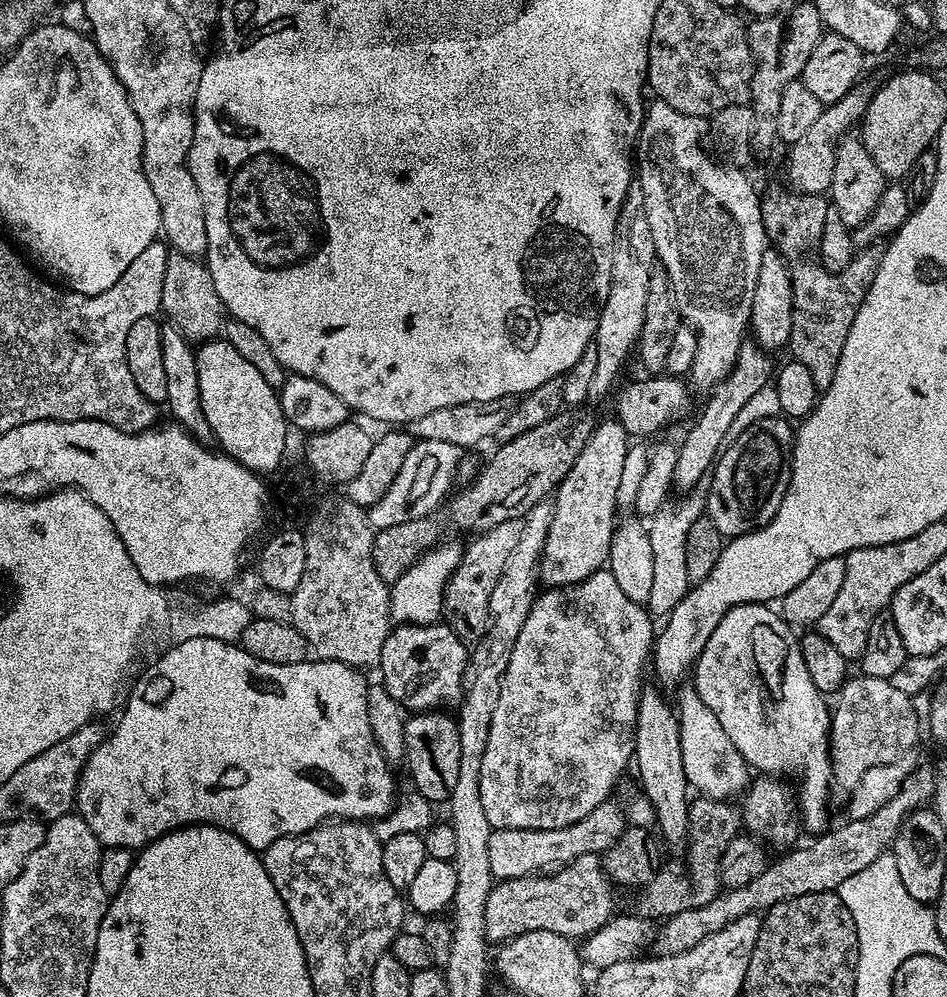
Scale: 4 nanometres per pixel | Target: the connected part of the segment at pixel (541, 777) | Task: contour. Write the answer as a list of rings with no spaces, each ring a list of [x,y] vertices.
[[[601,570],[601,571],[598,571],[598,572],[595,572],[595,573],[594,573],[594,574],[590,574],[590,578],[586,578],[586,579],[585,579],[585,580],[583,580],[583,581],[582,581],[582,582],[578,582],[578,583],[577,583],[577,584],[571,584],[571,585],[570,585],[570,586],[562,586],[562,587],[561,587],[561,588],[548,588],[548,589],[547,589],[547,590],[544,590],[544,591],[541,591],[541,592],[540,592],[540,593],[539,593],[539,595],[537,595],[537,596],[536,596],[536,598],[535,598],[535,604],[534,604],[534,605],[533,605],[533,607],[532,607],[532,609],[531,609],[531,610],[530,610],[530,612],[529,612],[529,617],[528,617],[528,618],[526,618],[526,622],[524,622],[524,623],[523,623],[523,625],[522,625],[522,630],[520,630],[520,631],[519,631],[519,635],[518,635],[518,640],[517,640],[517,642],[516,642],[516,643],[515,643],[515,645],[514,645],[514,652],[513,652],[513,654],[512,654],[512,655],[511,655],[511,657],[510,657],[510,664],[509,664],[509,665],[508,665],[508,666],[507,666],[507,668],[506,668],[506,672],[505,672],[505,674],[504,674],[504,677],[503,677],[503,678],[502,678],[502,680],[501,680],[501,690],[500,690],[500,691],[499,691],[499,693],[498,693],[498,702],[496,702],[496,703],[495,703],[495,709],[494,709],[494,716],[493,716],[493,718],[492,718],[492,719],[491,719],[491,721],[490,721],[490,734],[489,734],[489,737],[488,737],[488,739],[487,739],[487,745],[486,745],[486,752],[485,752],[485,754],[483,754],[483,755],[482,755],[482,772],[481,772],[481,798],[482,798],[482,805],[483,805],[483,809],[484,809],[484,810],[486,810],[486,818],[488,818],[488,819],[489,819],[489,822],[490,822],[490,824],[491,824],[491,825],[493,825],[493,826],[503,826],[503,827],[506,827],[506,828],[541,828],[541,829],[542,829],[542,830],[554,830],[554,829],[555,829],[555,828],[561,828],[561,827],[562,827],[562,826],[570,826],[570,825],[571,825],[571,824],[573,824],[573,823],[574,823],[574,822],[578,822],[578,821],[579,821],[579,820],[581,820],[581,819],[582,819],[582,818],[586,818],[586,814],[590,814],[590,813],[591,813],[591,812],[592,812],[592,811],[594,811],[594,810],[595,810],[595,808],[597,808],[597,807],[598,807],[598,806],[602,806],[602,802],[603,802],[603,801],[604,801],[604,800],[607,800],[607,799],[609,799],[609,797],[611,797],[611,796],[612,796],[612,795],[613,795],[613,793],[612,793],[612,787],[614,787],[614,786],[615,786],[615,784],[616,784],[616,778],[617,778],[617,777],[618,777],[618,776],[619,776],[619,775],[620,775],[620,774],[621,774],[621,773],[622,773],[622,772],[623,772],[623,770],[624,770],[624,767],[626,767],[626,766],[627,766],[627,764],[628,764],[628,767],[629,767],[629,764],[630,764],[630,761],[631,761],[631,760],[632,760],[632,759],[633,759],[633,756],[634,756],[634,738],[635,738],[635,737],[636,737],[636,719],[637,719],[637,718],[638,718],[638,702],[639,702],[639,701],[640,701],[640,694],[641,694],[641,691],[642,691],[642,683],[641,683],[641,684],[640,684],[640,675],[642,675],[642,674],[643,674],[643,672],[644,672],[644,668],[645,668],[645,672],[646,672],[646,665],[647,665],[647,664],[648,664],[648,663],[649,663],[649,660],[650,660],[650,653],[651,653],[651,650],[652,650],[652,646],[653,646],[653,643],[654,643],[654,627],[653,627],[653,628],[652,628],[652,623],[654,623],[654,620],[653,620],[653,617],[652,617],[652,616],[651,616],[651,615],[650,615],[650,613],[649,613],[649,611],[648,611],[648,609],[647,609],[647,607],[645,607],[645,605],[642,605],[642,604],[635,604],[635,603],[634,603],[634,602],[630,602],[630,598],[626,598],[626,594],[622,594],[622,589],[621,589],[621,587],[619,587],[619,586],[618,586],[618,582],[614,582],[614,574],[613,574],[613,573],[612,573],[612,572],[610,572],[610,571],[607,571],[607,570]]]

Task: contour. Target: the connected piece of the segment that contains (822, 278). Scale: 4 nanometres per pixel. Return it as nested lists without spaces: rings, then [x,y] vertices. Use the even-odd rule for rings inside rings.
[[[796,265],[792,268],[792,325],[788,344],[795,360],[814,374],[814,386],[823,390],[834,382],[834,370],[838,370],[838,358],[842,358],[842,346],[846,346],[846,334],[850,334],[850,326],[854,326],[854,318],[866,294],[864,280],[840,280],[839,272],[828,272],[819,266],[798,268]]]

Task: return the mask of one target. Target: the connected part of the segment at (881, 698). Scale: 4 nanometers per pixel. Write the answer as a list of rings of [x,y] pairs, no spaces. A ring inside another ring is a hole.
[[[863,674],[845,680],[835,700],[830,712],[832,791],[837,797],[847,798],[870,766],[889,764],[908,754],[920,736],[920,728],[922,732],[922,716],[916,713],[917,701],[892,686],[890,680]]]

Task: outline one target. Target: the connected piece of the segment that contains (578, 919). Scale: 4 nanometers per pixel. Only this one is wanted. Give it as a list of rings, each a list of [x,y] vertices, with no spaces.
[[[595,852],[582,854],[574,858],[572,864],[551,874],[501,880],[486,898],[485,934],[492,942],[513,940],[534,930],[550,930],[569,938],[587,938],[615,915],[612,891],[613,885]]]

